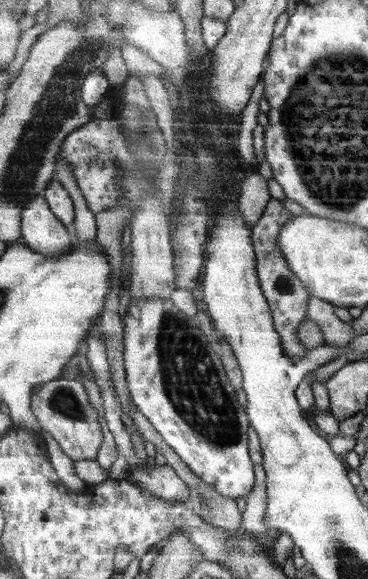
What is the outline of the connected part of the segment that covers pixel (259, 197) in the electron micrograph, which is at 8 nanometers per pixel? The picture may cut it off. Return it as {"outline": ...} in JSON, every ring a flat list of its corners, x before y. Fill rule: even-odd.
{"outline":[[254,169,252,174,241,183,239,195,239,207,251,230,254,229,255,223,270,198,266,181]]}

